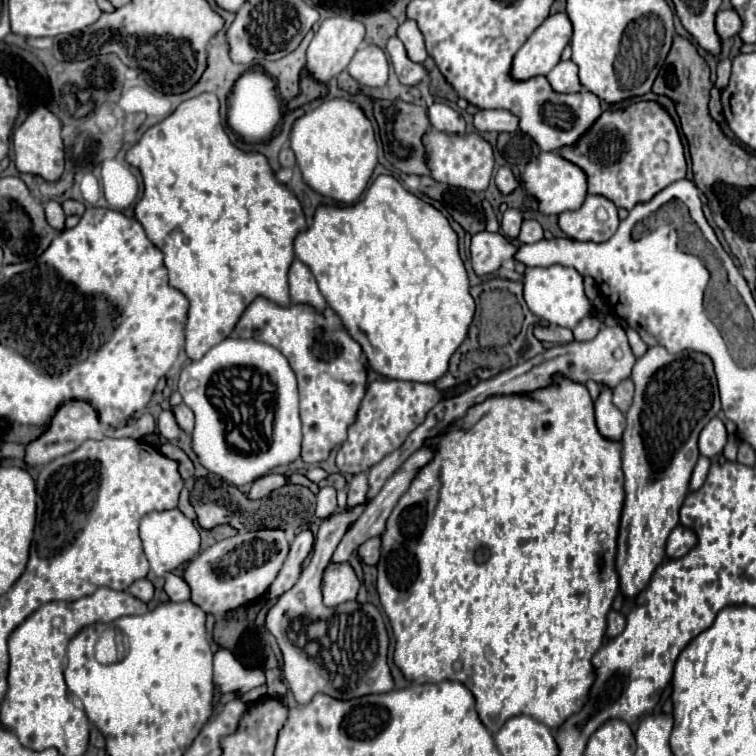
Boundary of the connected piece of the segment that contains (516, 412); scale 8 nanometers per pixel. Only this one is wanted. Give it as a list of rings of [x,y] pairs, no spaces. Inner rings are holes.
[[[554,380],[554,384],[550,384],[550,388],[538,388],[538,392],[524,392],[524,394],[510,394],[510,396],[490,396],[486,398],[482,404],[474,404],[472,408],[468,408],[468,412],[450,422],[440,434],[436,434],[434,438],[428,438],[424,442],[424,446],[432,448],[432,460],[422,466],[416,474],[416,478],[410,482],[410,488],[400,496],[398,504],[394,506],[386,528],[380,536],[382,540],[382,554],[380,554],[380,562],[376,564],[378,570],[378,580],[376,580],[376,588],[378,588],[378,596],[380,596],[380,604],[386,612],[386,616],[390,618],[392,624],[392,632],[396,636],[396,650],[394,650],[394,662],[398,664],[398,668],[402,670],[402,674],[414,682],[414,684],[426,684],[426,682],[442,682],[442,680],[456,680],[462,682],[476,700],[476,712],[480,716],[480,722],[488,728],[488,732],[496,734],[500,730],[500,726],[518,714],[526,714],[532,716],[534,720],[550,726],[550,728],[558,728],[570,714],[578,712],[586,698],[588,698],[588,690],[594,682],[594,672],[592,672],[592,654],[602,646],[604,640],[604,632],[606,632],[606,614],[614,602],[614,596],[618,594],[618,574],[614,568],[614,558],[616,558],[616,536],[618,536],[618,524],[620,524],[620,514],[622,514],[622,504],[624,504],[624,474],[622,474],[622,444],[616,440],[608,440],[604,438],[594,422],[594,402],[590,398],[590,392],[584,384],[574,384],[572,380]]]

